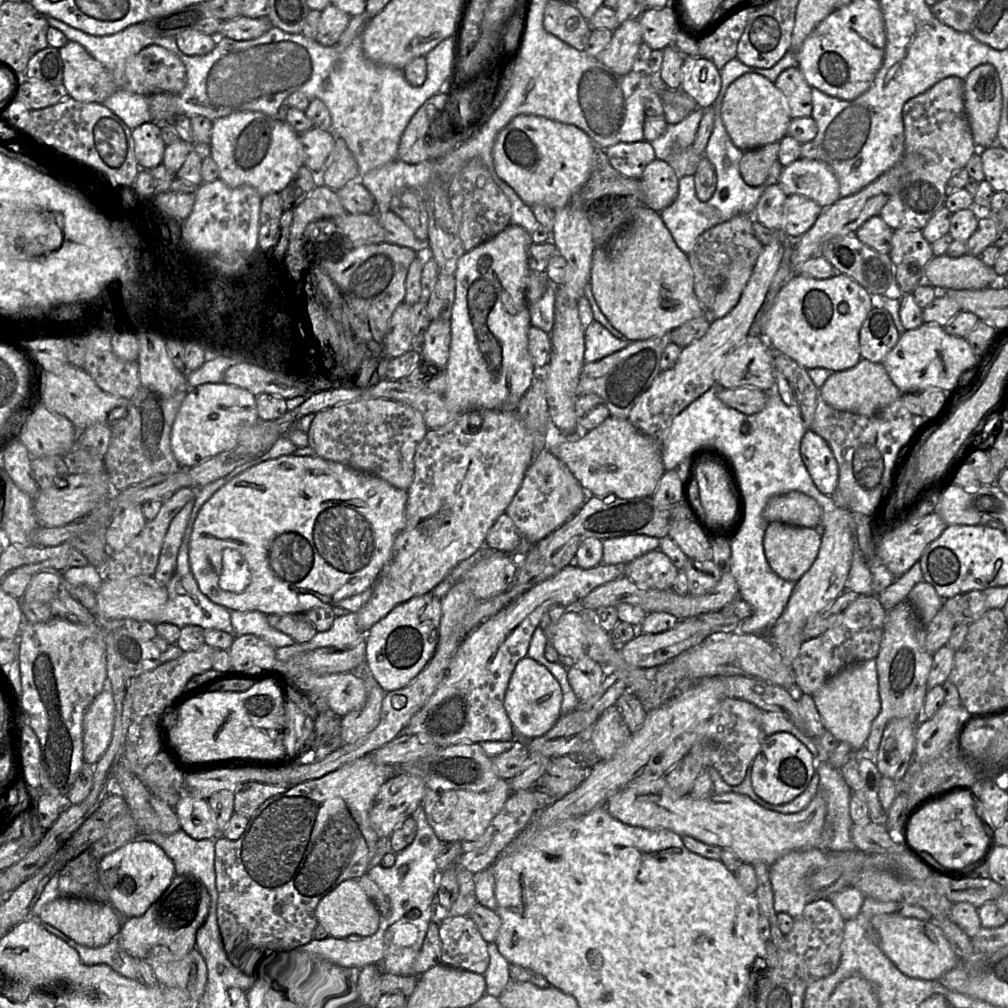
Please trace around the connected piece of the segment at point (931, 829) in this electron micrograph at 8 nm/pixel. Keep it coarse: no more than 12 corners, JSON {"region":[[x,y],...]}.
{"region":[[967,792],[911,818],[908,842],[948,868],[978,859],[987,835]]}

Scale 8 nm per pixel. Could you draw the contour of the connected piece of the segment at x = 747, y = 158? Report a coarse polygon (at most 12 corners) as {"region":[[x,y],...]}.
{"region":[[777,142],[744,152],[739,171],[747,185],[765,182],[778,161]]}

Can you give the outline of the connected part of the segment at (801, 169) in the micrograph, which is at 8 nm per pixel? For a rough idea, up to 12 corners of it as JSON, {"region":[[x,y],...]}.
{"region":[[820,160],[794,161],[778,184],[823,208],[841,198],[836,175]]}

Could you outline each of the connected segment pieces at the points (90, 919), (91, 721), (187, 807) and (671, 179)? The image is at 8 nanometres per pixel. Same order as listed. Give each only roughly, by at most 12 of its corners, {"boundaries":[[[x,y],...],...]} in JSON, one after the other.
{"boundaries":[[[59,897],[41,922],[79,945],[117,938],[122,917],[108,903]],[[103,689],[83,718],[84,762],[107,750],[115,719],[114,697]],[[183,793],[175,806],[194,839],[220,835],[207,799]],[[664,160],[640,177],[644,206],[660,213],[677,198],[679,177]]]}

